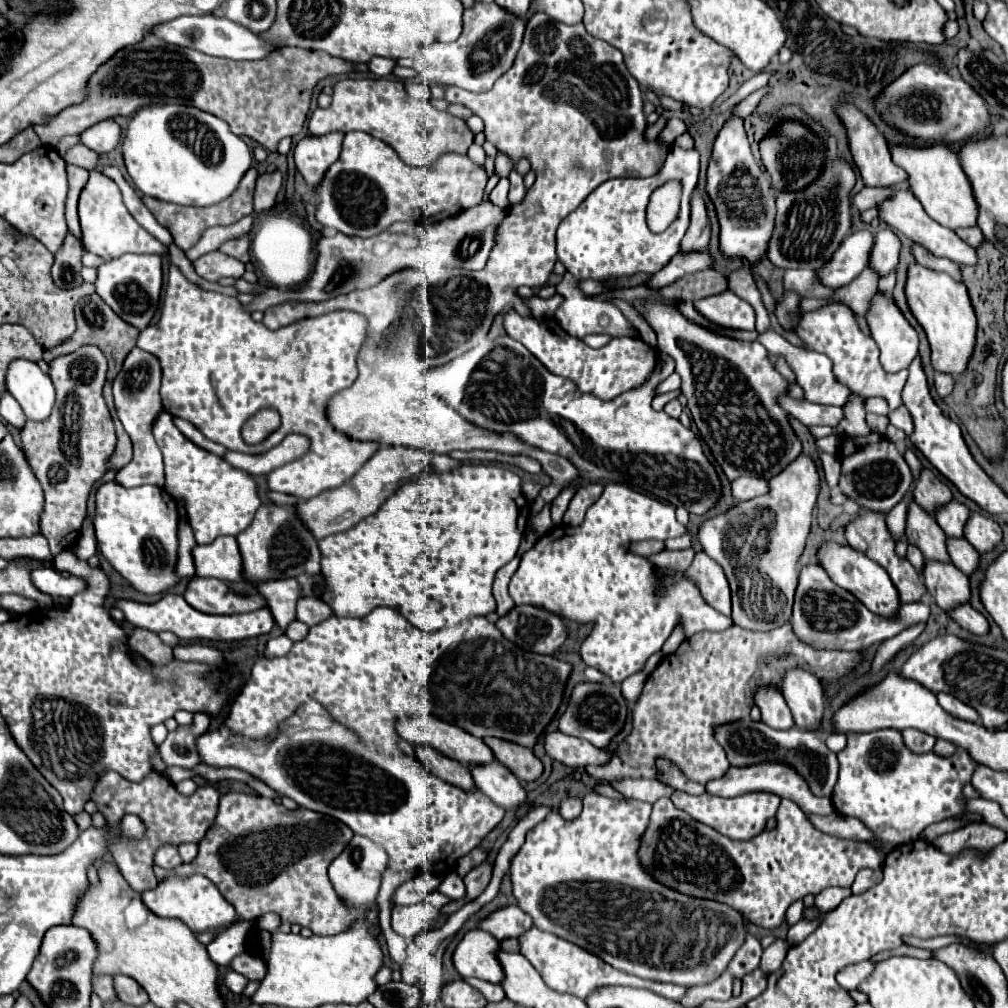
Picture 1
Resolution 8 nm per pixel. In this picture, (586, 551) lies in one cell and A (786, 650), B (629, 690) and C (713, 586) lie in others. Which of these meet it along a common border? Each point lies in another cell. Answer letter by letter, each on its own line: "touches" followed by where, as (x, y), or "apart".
A: touches (710, 631)
B: touches (629, 676)
C: touches (704, 598)

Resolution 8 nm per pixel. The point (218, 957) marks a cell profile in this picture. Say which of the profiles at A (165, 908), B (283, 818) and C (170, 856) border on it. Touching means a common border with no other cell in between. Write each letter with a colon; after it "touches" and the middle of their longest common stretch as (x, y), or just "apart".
A: touches (228, 928)
B: touches (247, 919)
C: apart

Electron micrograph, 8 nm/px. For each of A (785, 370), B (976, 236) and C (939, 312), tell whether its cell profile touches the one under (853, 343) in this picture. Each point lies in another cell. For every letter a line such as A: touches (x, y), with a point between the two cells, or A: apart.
A: apart
B: apart
C: apart

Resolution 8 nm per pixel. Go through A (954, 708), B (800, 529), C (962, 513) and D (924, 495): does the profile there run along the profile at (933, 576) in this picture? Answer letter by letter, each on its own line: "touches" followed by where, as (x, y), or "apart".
A: apart
B: apart
C: apart
D: apart

